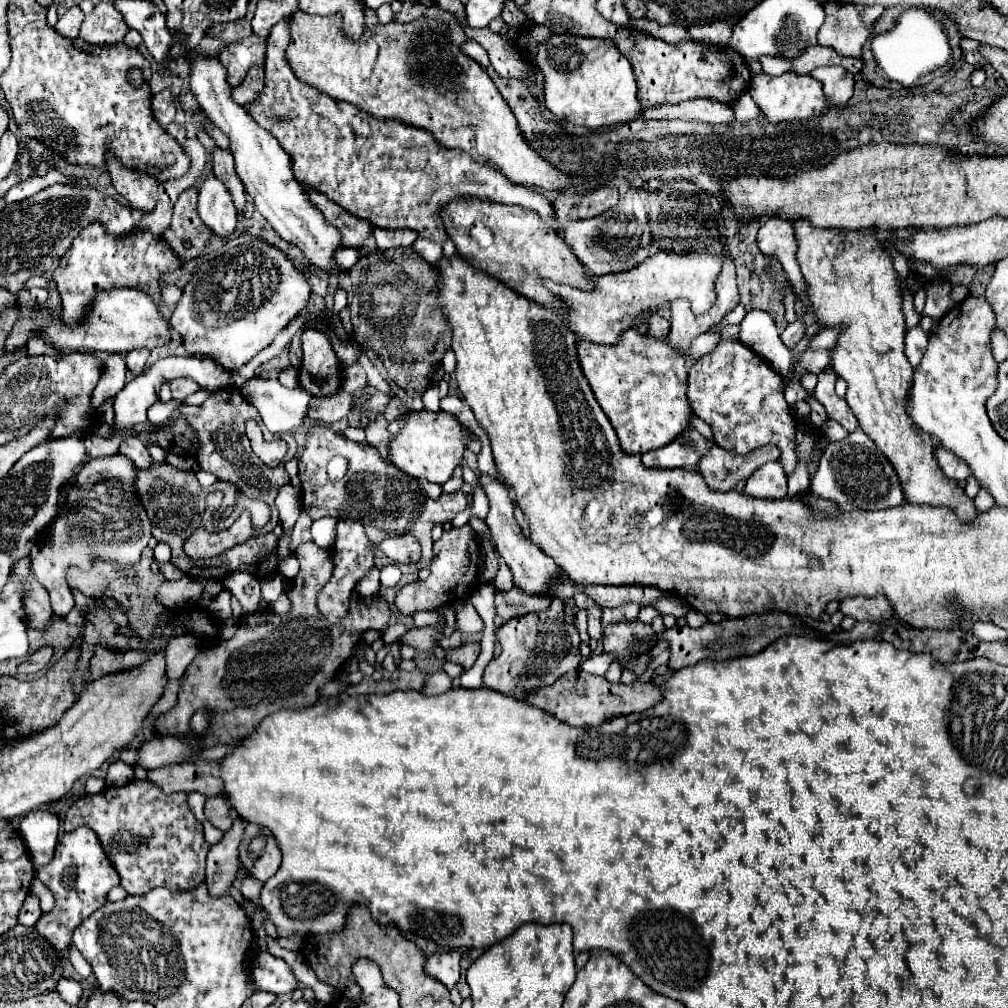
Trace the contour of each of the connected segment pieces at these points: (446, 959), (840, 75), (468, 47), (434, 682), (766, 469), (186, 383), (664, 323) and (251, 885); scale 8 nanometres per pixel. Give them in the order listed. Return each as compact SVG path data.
M457 951L453 953L435 953L427 959L425 971L427 975L439 979L447 989L453 989L459 981L459 961L461 955Z
M819 67L813 69L809 75L819 79L825 87L825 95L831 105L847 103L853 95L853 75L843 67Z
M469 39L463 47L461 47L471 59L475 59L477 63L481 63L481 67L489 67L489 57L487 57L487 51L477 43L477 41L473 41L473 39Z
M433 671L427 675L425 687L421 689L423 695L437 695L437 693L445 693L451 689L451 679L447 675L443 675L443 671Z
M779 461L765 463L759 467L745 485L745 493L763 499L783 499L787 497L787 473Z
M173 379L173 381L171 381L171 393L173 393L173 399L177 399L177 401L187 399L187 397L193 395L197 389L199 389L197 383L191 381L191 379Z
M653 311L653 313L651 313L651 317L649 317L647 333L649 333L651 337L657 337L657 339L665 341L665 339L667 339L667 335L669 335L669 329L671 329L669 319L663 319L657 311Z
M247 875L245 879L237 879L237 881L235 881L235 887L243 893L243 897L247 897L247 899L251 899L251 901L257 903L257 901L259 901L259 893L261 893L263 883L261 883L259 879Z

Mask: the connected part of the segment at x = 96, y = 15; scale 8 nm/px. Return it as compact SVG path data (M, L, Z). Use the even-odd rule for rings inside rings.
M99 3L95 5L93 13L85 17L79 37L89 45L111 47L119 43L125 33L127 33L127 25L119 15L119 11L115 11L111 3Z

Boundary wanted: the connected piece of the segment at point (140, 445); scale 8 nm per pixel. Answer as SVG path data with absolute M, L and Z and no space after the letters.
M135 437L135 439L127 441L127 443L123 443L119 449L121 449L127 457L131 457L131 459L135 461L137 469L151 469L153 459L151 459L151 455L149 455L149 451L147 451L147 443L145 443L141 437Z

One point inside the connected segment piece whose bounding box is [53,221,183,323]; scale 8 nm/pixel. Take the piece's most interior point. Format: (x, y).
(93, 262)

